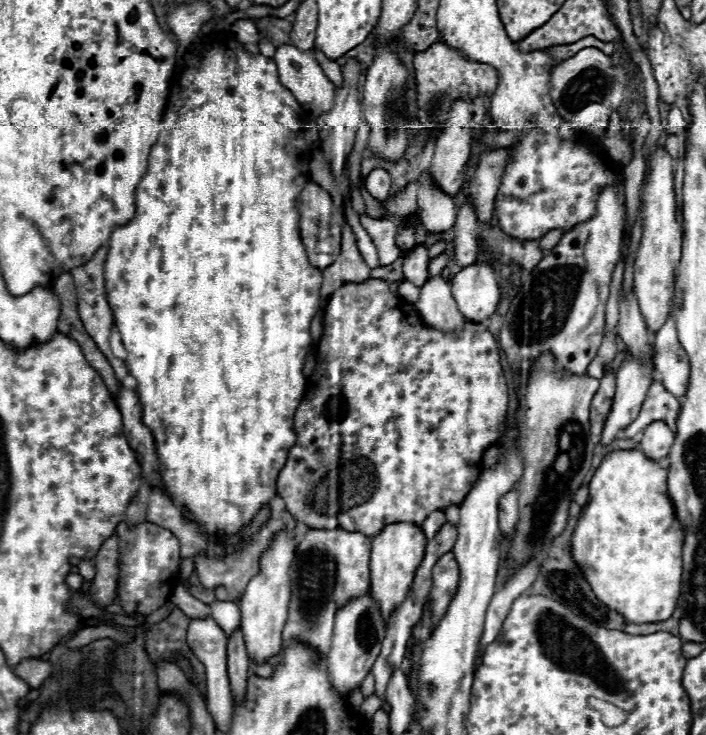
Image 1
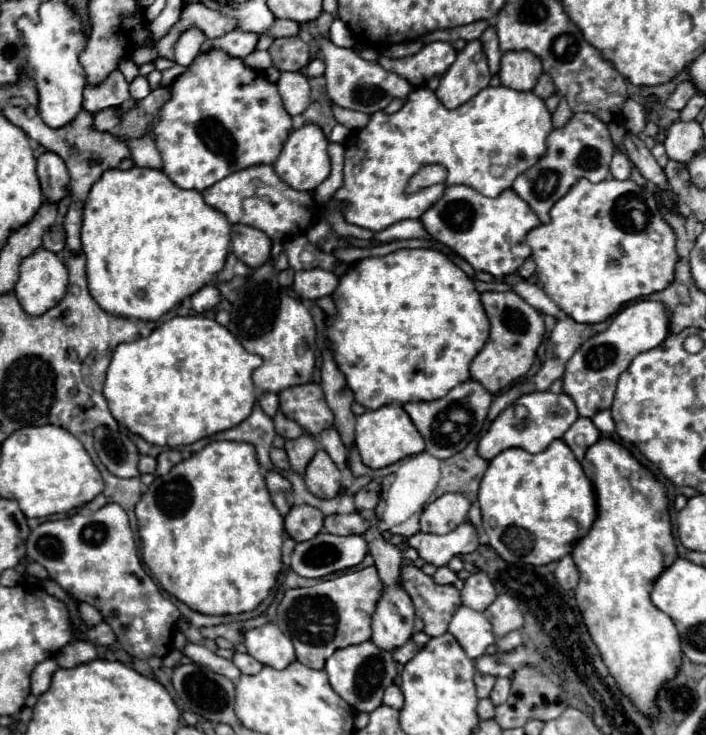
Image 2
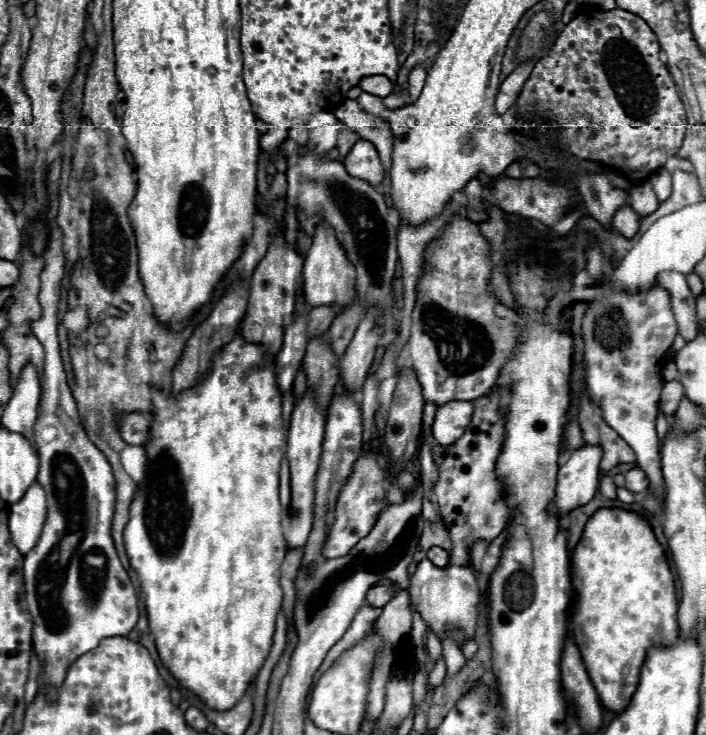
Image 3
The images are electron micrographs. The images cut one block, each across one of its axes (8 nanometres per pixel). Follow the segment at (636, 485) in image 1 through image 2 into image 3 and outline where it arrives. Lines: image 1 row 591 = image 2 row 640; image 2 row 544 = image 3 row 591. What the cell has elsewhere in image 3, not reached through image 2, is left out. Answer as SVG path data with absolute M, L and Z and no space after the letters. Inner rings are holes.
M622 508L596 510L586 522L582 538L572 554L572 586L576 590L576 598L570 610L570 620L575 643L584 658L584 666L592 678L592 684L596 686L602 704L614 712L622 712L636 692L640 666L648 646L674 642L678 632L678 600L674 576L666 562L664 548L656 540L648 520Z

